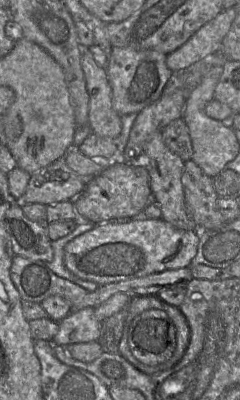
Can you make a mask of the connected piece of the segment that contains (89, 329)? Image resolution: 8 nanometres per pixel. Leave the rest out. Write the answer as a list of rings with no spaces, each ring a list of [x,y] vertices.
[[[87,307],[72,311],[58,322],[58,332],[53,344],[68,346],[77,343],[98,341],[101,334],[102,322],[95,316],[95,308]]]

